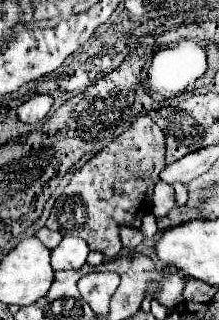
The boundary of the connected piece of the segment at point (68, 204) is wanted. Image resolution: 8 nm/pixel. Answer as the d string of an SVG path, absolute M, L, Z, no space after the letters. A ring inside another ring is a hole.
M138 117L130 129L108 143L98 155L78 169L62 195L56 199L46 227L60 235L76 235L84 239L90 251L102 251L106 257L116 257L122 249L118 225L130 225L140 229L140 221L150 213L152 189L160 181L164 163L166 137L162 129L150 117ZM86 203L86 217L84 217Z

